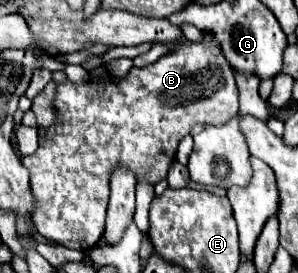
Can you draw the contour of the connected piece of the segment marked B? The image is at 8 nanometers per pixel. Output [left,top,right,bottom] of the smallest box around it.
[22,33,238,251]

